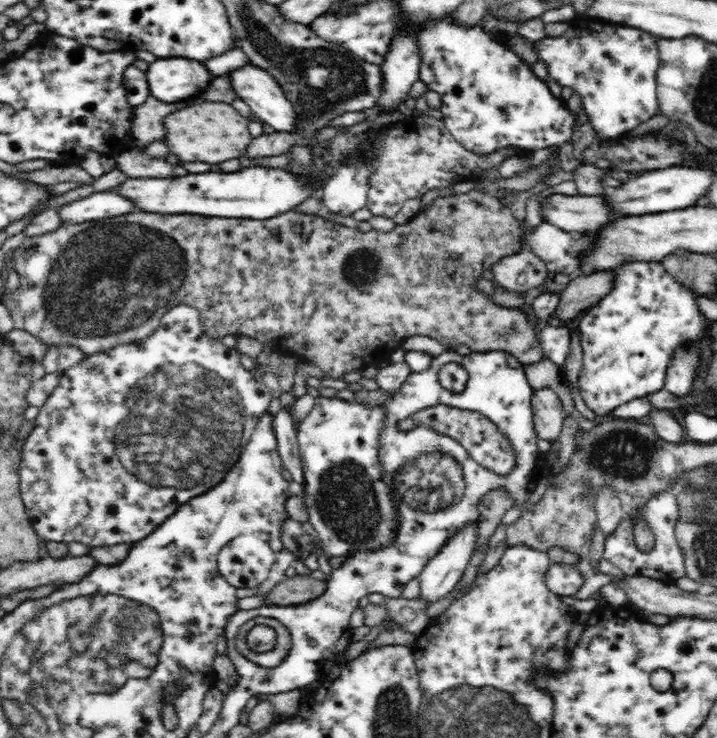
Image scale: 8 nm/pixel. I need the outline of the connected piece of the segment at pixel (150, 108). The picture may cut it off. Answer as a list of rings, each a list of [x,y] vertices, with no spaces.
[[[198,96],[186,100],[186,102],[178,102],[178,104],[164,104],[156,98],[148,98],[142,106],[133,108],[133,120],[129,125],[130,138],[133,140],[134,146],[138,148],[149,147],[150,142],[156,140],[166,140],[166,128],[162,124],[162,120],[176,112],[180,106],[198,100]]]

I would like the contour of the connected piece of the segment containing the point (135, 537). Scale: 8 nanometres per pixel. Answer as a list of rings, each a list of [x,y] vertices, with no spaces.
[[[178,304],[176,308],[168,309],[168,312],[161,316],[160,324],[154,329],[153,334],[142,341],[119,344],[108,351],[86,356],[80,363],[61,373],[58,386],[48,397],[47,402],[39,408],[38,415],[32,421],[33,428],[30,436],[24,442],[19,468],[20,492],[27,507],[27,515],[30,517],[40,540],[66,544],[76,541],[82,542],[90,548],[135,543],[146,538],[164,520],[174,515],[176,510],[179,510],[190,498],[204,494],[206,490],[211,489],[210,486],[217,485],[225,477],[225,474],[239,459],[244,445],[248,444],[248,439],[252,436],[256,424],[263,418],[264,412],[268,410],[272,397],[264,383],[254,378],[251,371],[246,370],[240,363],[239,352],[236,348],[226,347],[221,339],[211,337],[204,332],[199,312],[186,304]]]

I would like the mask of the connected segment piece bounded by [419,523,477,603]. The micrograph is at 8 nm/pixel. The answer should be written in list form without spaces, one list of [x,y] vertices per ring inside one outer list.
[[[477,523],[464,527],[452,536],[446,546],[422,570],[419,598],[432,603],[444,598],[455,589],[468,563],[474,556]]]

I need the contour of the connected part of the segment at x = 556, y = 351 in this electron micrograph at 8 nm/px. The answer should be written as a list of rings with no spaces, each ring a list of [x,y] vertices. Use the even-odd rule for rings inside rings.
[[[557,323],[541,326],[538,338],[545,359],[550,358],[559,367],[566,363],[571,352],[571,332],[568,326],[560,327]]]

